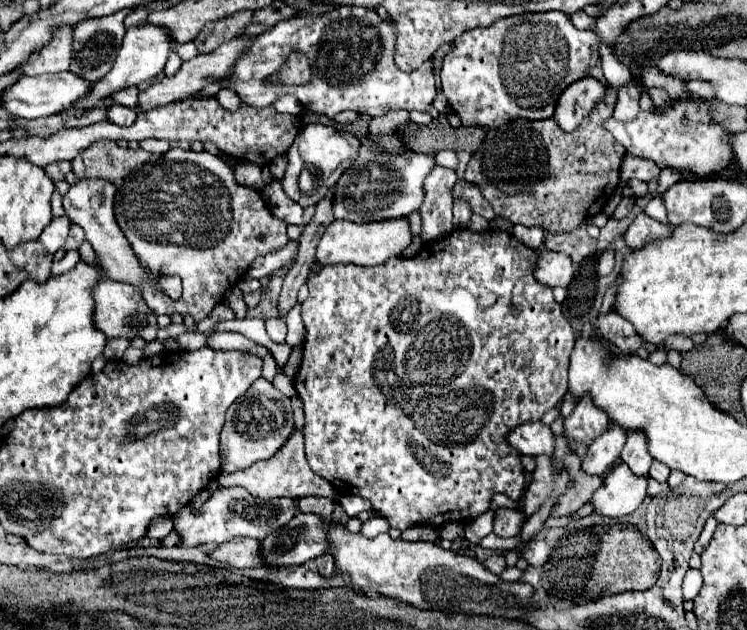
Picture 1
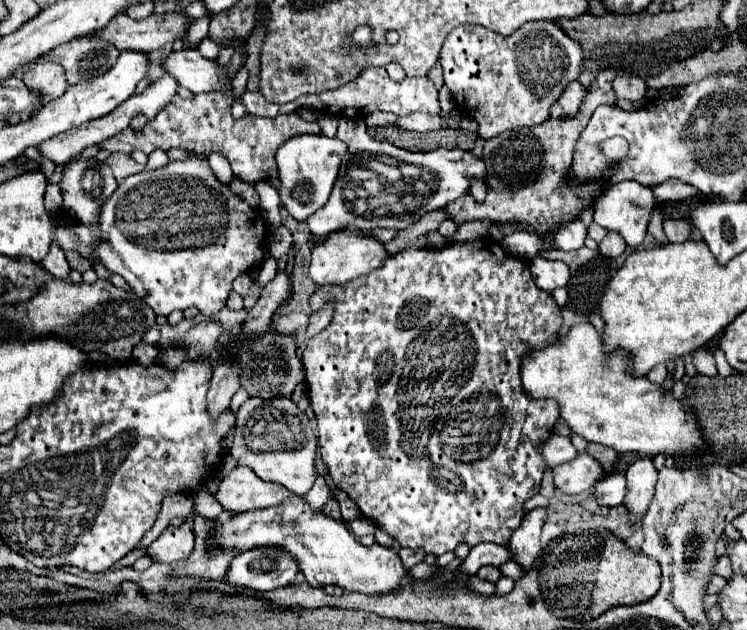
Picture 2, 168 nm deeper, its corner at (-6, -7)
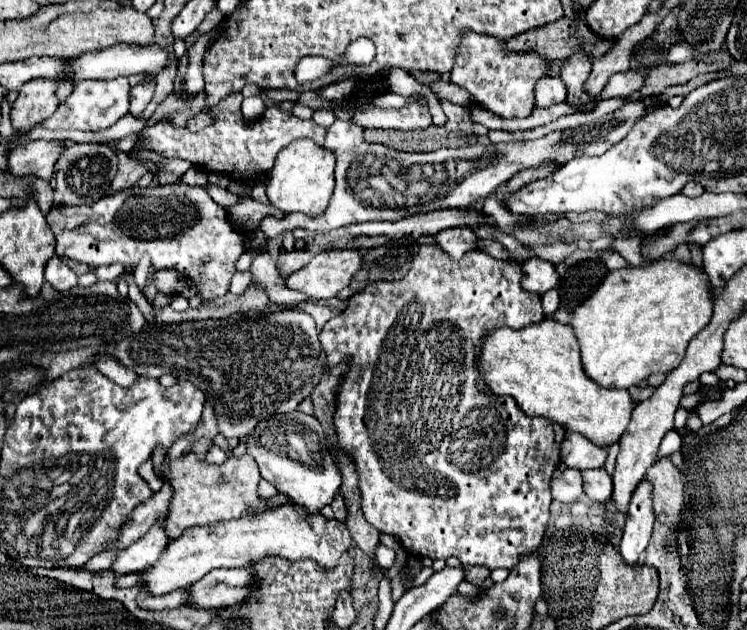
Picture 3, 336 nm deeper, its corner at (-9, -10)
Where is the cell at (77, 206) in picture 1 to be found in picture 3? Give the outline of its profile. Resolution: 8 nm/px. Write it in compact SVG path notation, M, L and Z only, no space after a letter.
M64 143L64 153L56 161L54 177L50 179L54 189L54 203L62 207L74 207L74 205L90 205L106 195L106 187L110 187L112 177L116 175L118 157L112 149L104 149L108 145L102 143Z

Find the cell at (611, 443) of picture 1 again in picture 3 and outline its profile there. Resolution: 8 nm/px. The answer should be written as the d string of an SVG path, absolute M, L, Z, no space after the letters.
M566 469L550 483L552 499L562 503L574 503L582 495L582 475L578 469Z

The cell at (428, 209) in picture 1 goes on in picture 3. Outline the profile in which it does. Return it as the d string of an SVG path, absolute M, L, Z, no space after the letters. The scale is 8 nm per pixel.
M452 227L452 229L444 229L436 235L436 243L442 247L442 251L446 255L450 255L450 259L460 261L464 253L476 249L478 237L472 229L468 227Z

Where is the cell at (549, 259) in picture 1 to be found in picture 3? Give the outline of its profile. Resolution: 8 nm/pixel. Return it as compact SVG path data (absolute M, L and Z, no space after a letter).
M530 257L522 263L522 289L530 293L546 293L556 287L558 273L552 263L542 261L538 257Z

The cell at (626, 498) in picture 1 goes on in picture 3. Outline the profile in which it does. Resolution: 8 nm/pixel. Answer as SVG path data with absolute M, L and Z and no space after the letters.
M584 469L582 471L582 479L584 479L584 493L598 501L610 501L612 497L612 477L604 471L604 469Z

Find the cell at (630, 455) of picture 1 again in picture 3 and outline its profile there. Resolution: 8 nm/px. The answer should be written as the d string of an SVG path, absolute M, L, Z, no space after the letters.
M640 481L638 489L632 495L630 509L628 509L628 521L624 527L624 535L620 541L618 551L622 553L624 561L628 565L636 565L640 561L640 555L648 547L650 535L652 535L652 523L654 523L654 511L652 511L652 487L648 481Z

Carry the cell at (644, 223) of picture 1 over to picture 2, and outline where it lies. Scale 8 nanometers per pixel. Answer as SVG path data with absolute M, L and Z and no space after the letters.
M665 220L663 232L669 242L685 242L689 238L689 224L679 220Z

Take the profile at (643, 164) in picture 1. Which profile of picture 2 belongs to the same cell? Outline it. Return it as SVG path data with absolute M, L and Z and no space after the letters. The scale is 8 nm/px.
M665 180L661 184L655 184L651 186L655 198L659 200L659 204L665 204L669 200L685 200L689 196L695 196L697 194L697 188L693 188L691 184L685 184L685 182L679 182L679 180Z

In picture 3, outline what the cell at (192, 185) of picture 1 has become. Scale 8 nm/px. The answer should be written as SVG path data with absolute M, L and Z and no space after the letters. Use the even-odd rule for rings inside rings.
M184 183L178 185L156 185L156 187L130 187L118 191L114 197L102 197L92 205L82 207L56 207L46 215L46 223L56 237L56 253L78 263L102 267L110 263L122 263L136 267L144 253L152 257L156 269L176 267L184 277L194 283L200 291L202 301L216 301L228 293L232 275L236 273L236 259L244 253L244 235L230 225L226 209L222 209L206 189L190 187ZM210 257L208 263L202 259Z

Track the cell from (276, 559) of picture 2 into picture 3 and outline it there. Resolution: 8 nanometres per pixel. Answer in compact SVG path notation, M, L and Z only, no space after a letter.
M214 569L188 587L186 605L192 609L220 609L242 603L248 595L252 569Z

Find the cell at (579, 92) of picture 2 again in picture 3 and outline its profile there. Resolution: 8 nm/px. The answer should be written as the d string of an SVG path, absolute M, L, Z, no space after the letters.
M542 77L534 85L534 99L538 107L550 107L566 99L566 85L560 77Z

